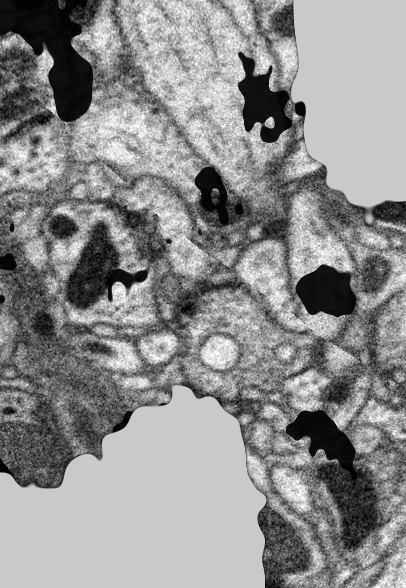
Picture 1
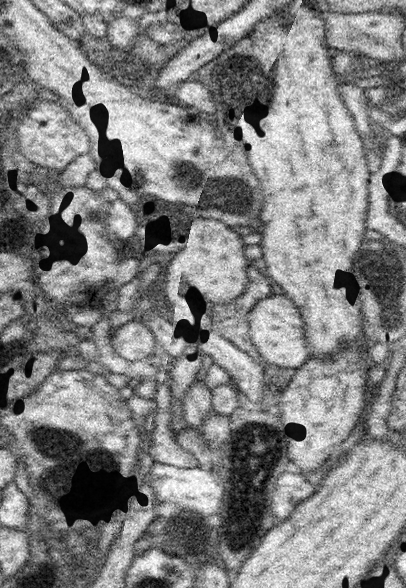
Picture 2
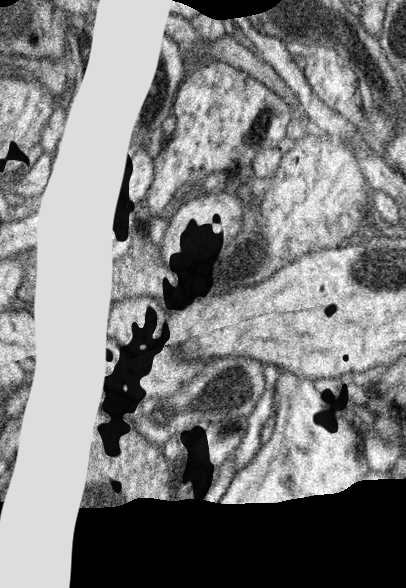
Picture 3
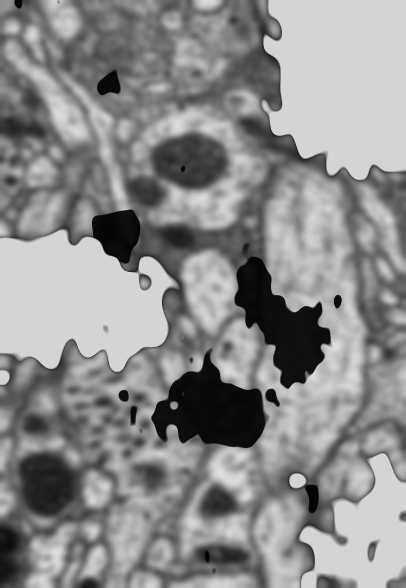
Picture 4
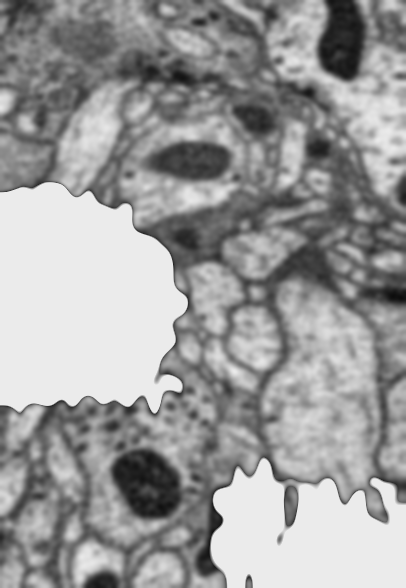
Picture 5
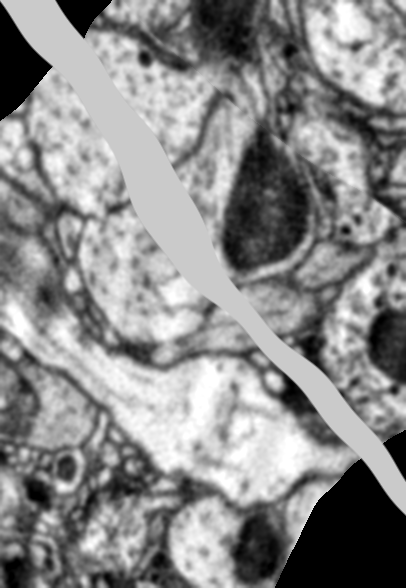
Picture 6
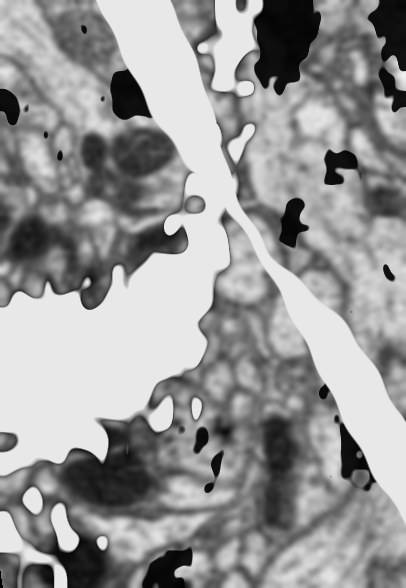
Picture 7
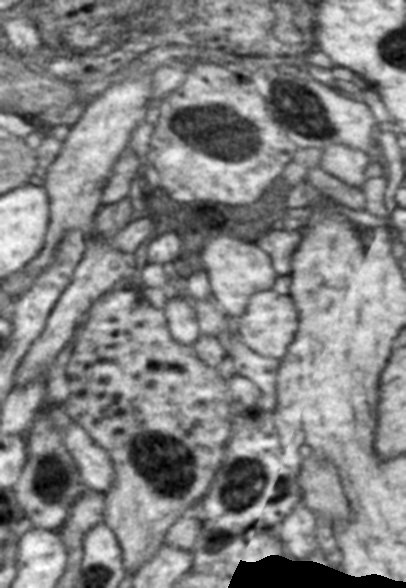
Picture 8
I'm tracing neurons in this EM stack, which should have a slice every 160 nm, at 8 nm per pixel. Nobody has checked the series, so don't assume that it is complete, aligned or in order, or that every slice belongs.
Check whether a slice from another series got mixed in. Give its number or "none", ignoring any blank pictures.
6

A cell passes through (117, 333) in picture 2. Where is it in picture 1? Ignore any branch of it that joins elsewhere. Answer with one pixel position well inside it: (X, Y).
(156, 348)

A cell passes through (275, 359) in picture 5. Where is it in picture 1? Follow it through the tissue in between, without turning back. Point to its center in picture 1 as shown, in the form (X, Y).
(262, 272)

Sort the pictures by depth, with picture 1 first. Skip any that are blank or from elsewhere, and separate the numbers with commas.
1, 3, 2, 7, 4, 8, 5

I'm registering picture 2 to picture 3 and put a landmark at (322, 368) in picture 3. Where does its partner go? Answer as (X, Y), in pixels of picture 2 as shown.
(355, 178)

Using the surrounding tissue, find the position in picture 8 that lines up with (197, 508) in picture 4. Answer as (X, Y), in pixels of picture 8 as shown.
(222, 488)

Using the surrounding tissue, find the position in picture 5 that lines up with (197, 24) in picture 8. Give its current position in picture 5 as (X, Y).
(135, 65)

